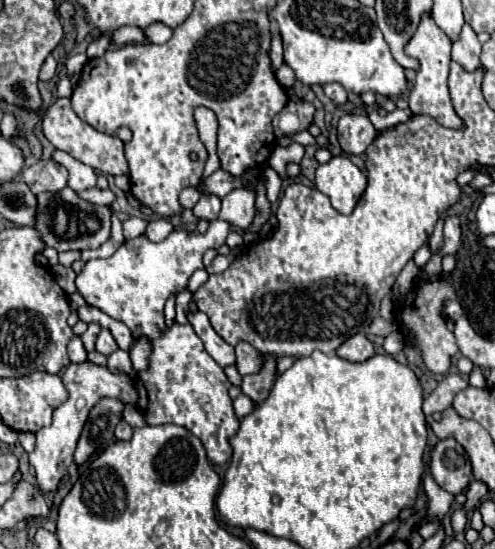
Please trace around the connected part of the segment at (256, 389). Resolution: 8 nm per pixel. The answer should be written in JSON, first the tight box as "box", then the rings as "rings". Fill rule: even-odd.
{"box":[242,356,276,404],"rings":[[[266,356],[264,368],[258,374],[244,376],[242,392],[248,394],[256,404],[260,404],[260,400],[264,400],[264,396],[268,396],[268,392],[274,384],[274,370],[276,370],[276,360],[272,356]]]}

